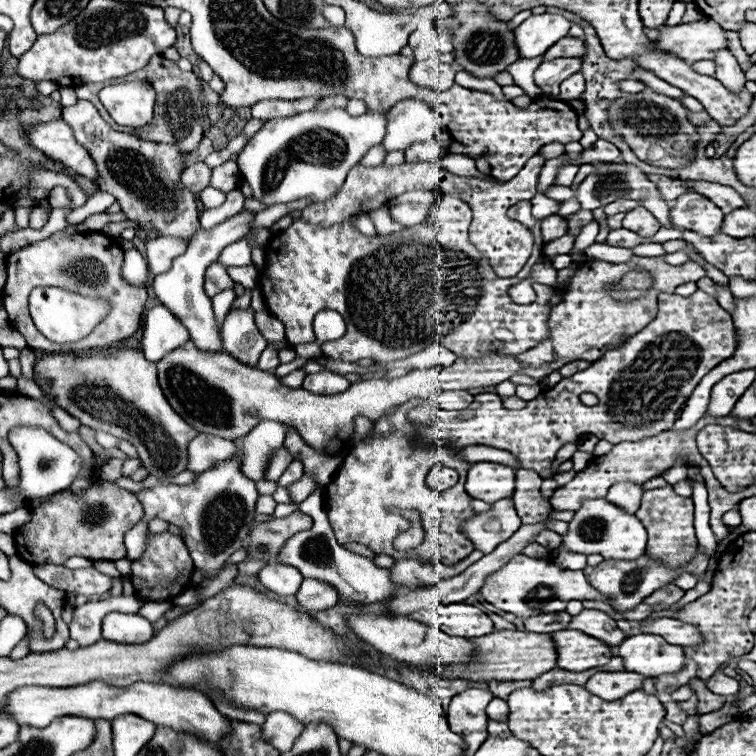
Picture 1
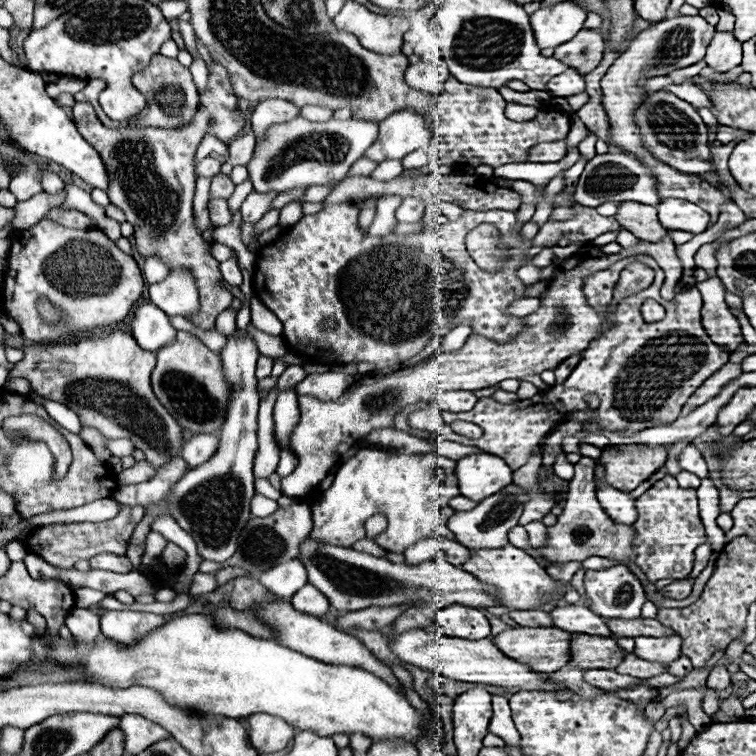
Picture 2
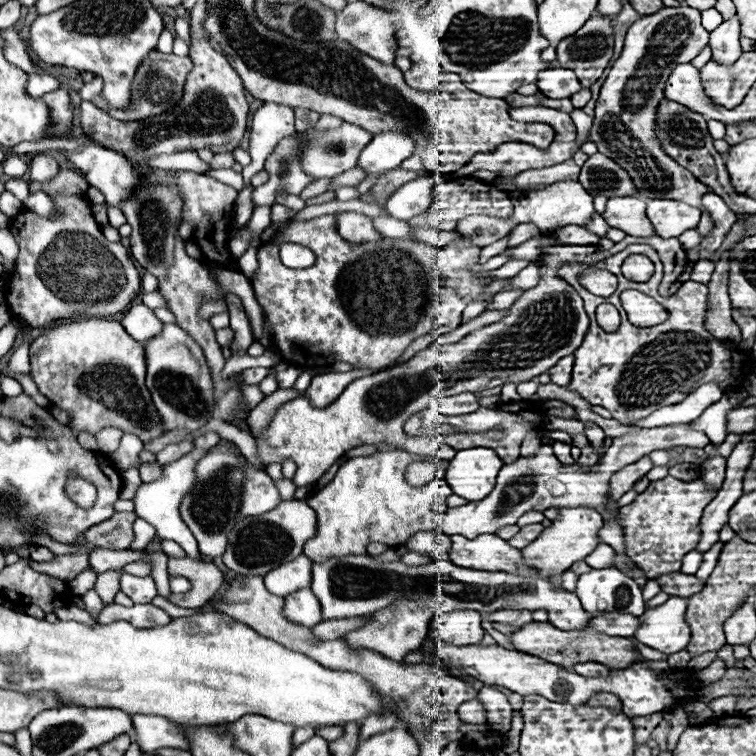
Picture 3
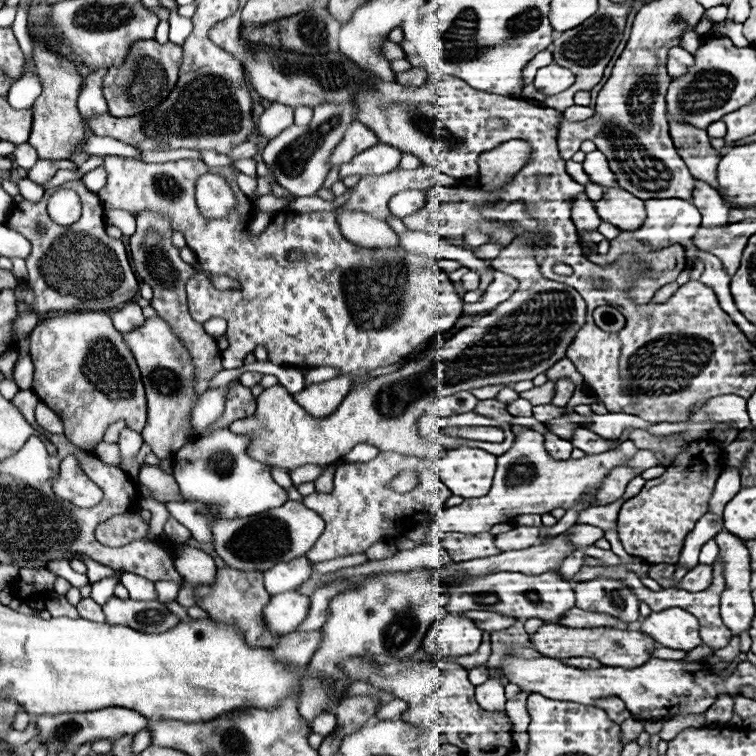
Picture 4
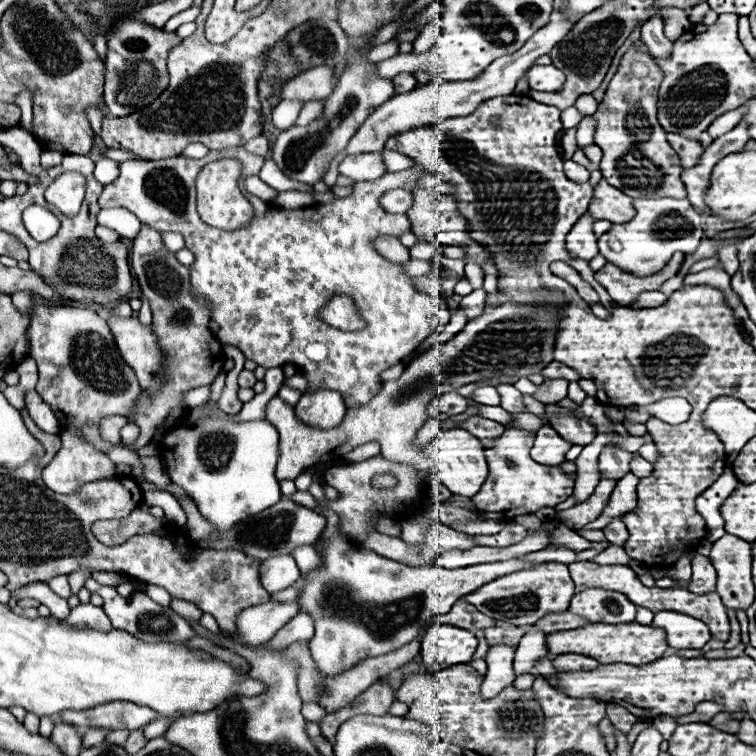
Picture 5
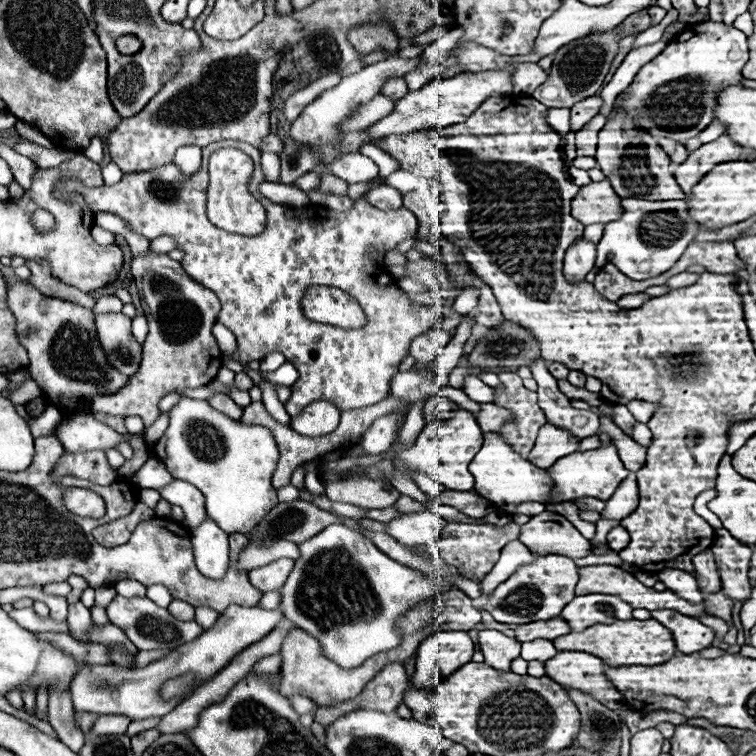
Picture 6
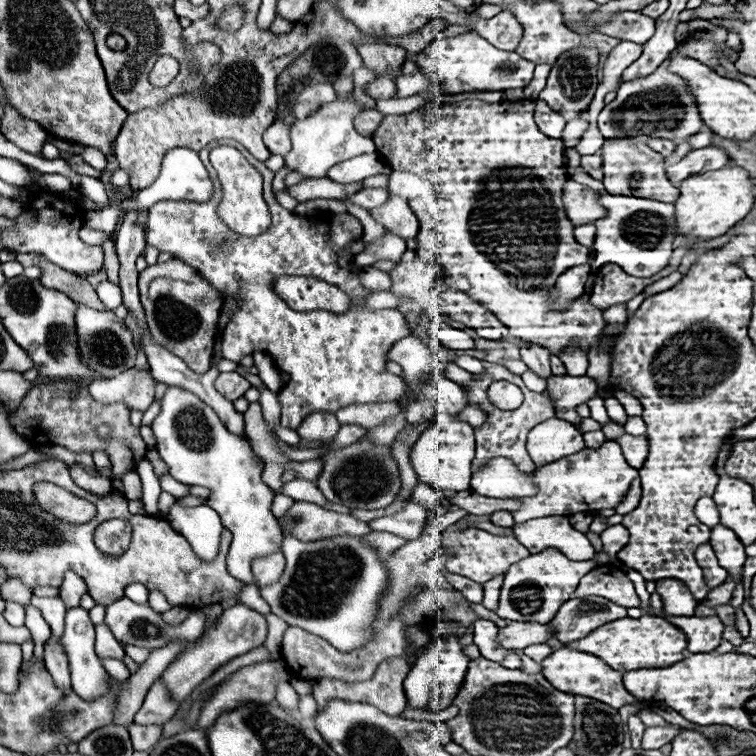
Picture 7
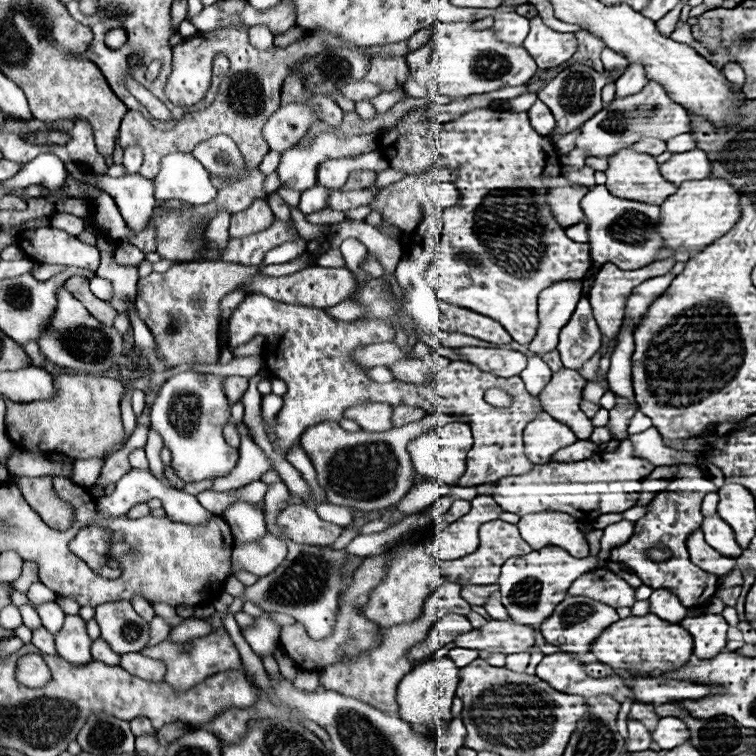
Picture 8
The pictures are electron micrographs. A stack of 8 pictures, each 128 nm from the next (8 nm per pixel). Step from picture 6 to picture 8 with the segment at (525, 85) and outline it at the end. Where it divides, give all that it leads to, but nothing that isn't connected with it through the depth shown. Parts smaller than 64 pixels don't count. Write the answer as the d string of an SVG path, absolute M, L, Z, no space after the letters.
M456 22L434 26L432 40L416 52L406 56L410 76L420 84L436 84L436 90L448 98L460 98L470 94L496 92L510 86L520 86L536 74L536 62L524 54L522 46L506 46L496 40L494 32L474 30L472 24Z

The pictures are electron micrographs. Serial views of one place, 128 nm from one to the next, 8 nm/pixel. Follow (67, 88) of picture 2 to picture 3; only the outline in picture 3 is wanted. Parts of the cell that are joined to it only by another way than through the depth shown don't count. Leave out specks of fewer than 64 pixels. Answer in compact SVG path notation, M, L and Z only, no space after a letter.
M30 74L30 80L26 84L26 92L30 96L44 96L46 92L52 92L52 90L58 90L60 88L60 80L56 80L54 76L32 76Z

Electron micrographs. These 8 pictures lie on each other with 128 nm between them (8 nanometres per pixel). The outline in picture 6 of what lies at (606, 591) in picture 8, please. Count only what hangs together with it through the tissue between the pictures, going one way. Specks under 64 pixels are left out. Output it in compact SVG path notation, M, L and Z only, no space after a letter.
M606 564L582 566L578 570L578 576L580 576L580 580L576 584L576 596L584 596L584 594L614 594L614 596L624 598L628 604L632 604L632 608L646 608L646 610L662 610L662 608L668 608L668 610L684 612L684 616L694 616L694 618L708 614L704 602L692 604L692 602L680 598L678 594L674 594L672 590L658 592L654 588L646 588L630 572L626 572L622 568L616 568L616 566Z

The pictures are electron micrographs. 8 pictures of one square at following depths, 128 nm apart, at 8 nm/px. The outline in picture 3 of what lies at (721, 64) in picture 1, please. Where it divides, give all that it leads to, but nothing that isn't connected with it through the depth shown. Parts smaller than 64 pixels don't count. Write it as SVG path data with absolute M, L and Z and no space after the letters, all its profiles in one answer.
M734 16L710 32L712 60L716 64L734 64L742 54L738 40L740 40L740 24L738 16Z

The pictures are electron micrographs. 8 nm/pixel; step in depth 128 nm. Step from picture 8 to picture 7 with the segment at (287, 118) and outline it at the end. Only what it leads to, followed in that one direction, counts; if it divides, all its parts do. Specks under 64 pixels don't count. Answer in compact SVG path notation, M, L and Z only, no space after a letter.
M282 120L274 122L266 132L264 132L264 144L272 154L286 156L290 152L290 126L286 126Z

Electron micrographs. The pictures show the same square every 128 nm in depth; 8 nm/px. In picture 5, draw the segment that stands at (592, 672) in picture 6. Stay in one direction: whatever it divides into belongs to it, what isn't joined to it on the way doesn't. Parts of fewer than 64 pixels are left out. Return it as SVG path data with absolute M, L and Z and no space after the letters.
M560 654L554 660L554 668L556 670L594 670L598 668L598 662L590 656L582 656L582 654Z

